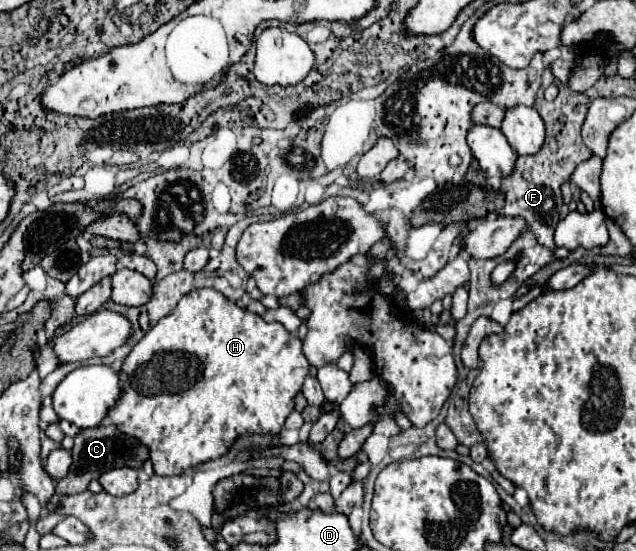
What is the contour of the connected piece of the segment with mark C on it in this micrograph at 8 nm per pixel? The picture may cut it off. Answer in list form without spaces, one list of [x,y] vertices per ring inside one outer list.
[[[104,423],[96,429],[82,429],[78,433],[78,437],[74,439],[74,449],[70,451],[72,455],[72,465],[70,471],[64,479],[60,479],[56,483],[56,497],[52,497],[52,503],[48,505],[48,509],[52,511],[58,503],[58,495],[66,493],[66,495],[76,495],[88,489],[88,483],[92,479],[98,479],[102,473],[106,473],[108,469],[114,467],[132,467],[132,469],[140,469],[142,463],[146,459],[150,459],[150,449],[146,445],[142,445],[138,439],[124,435],[116,425],[112,423]]]

